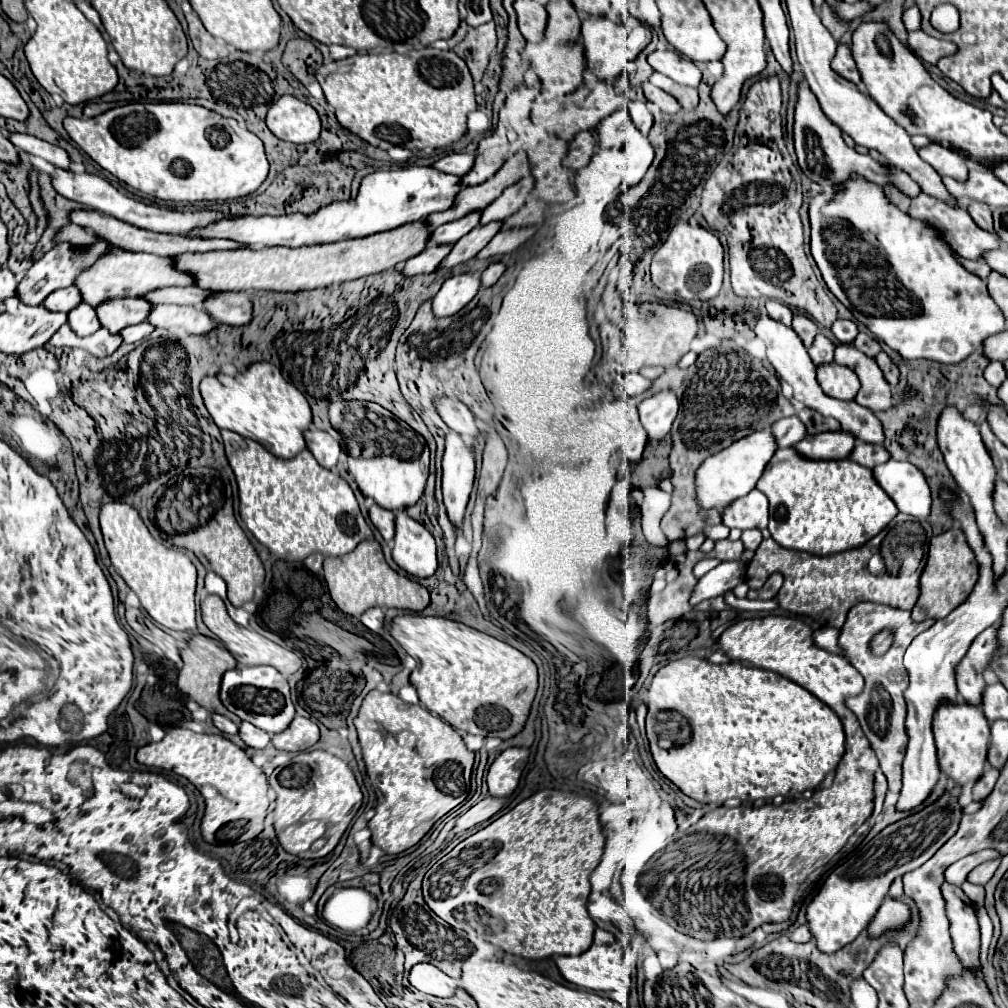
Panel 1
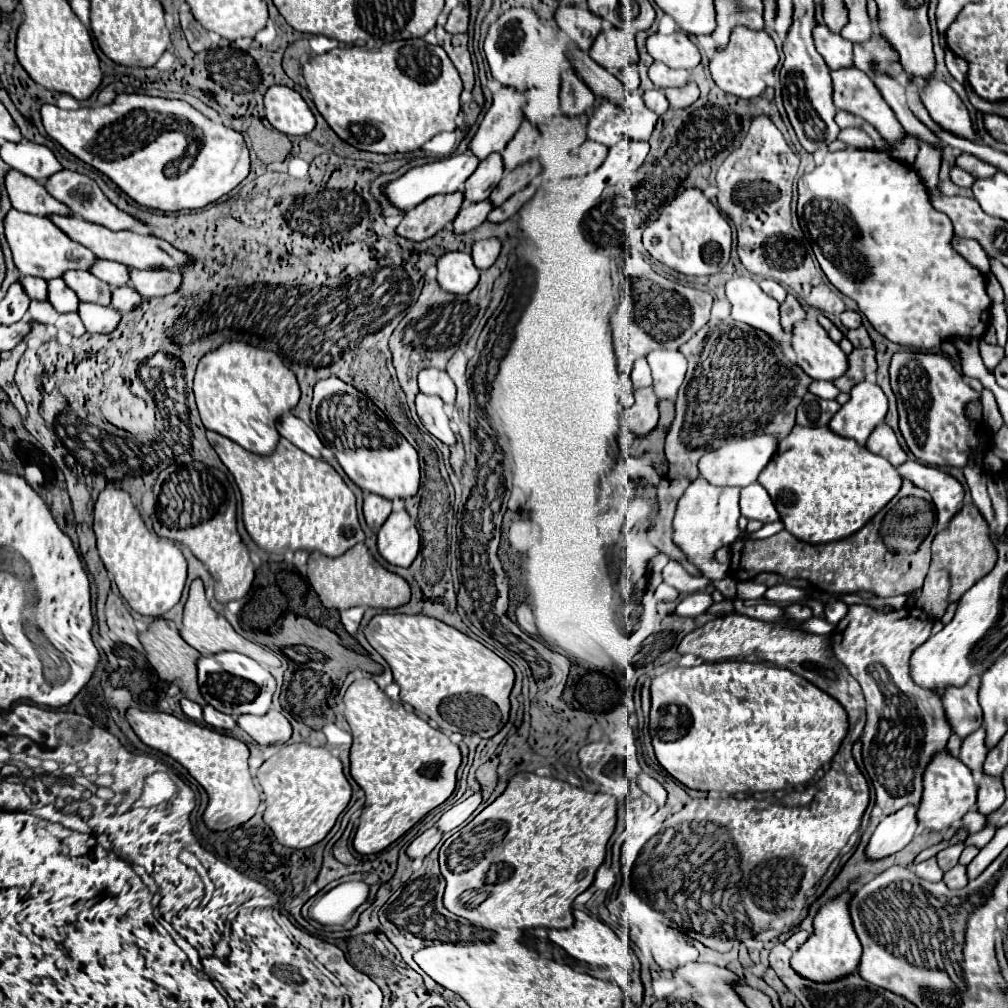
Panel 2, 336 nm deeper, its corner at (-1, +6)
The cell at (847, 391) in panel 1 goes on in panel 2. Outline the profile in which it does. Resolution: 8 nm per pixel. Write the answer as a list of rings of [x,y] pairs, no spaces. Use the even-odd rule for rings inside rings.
[[[807,317],[793,325],[791,347],[797,365],[817,381],[833,381],[847,371],[847,355],[817,319]]]

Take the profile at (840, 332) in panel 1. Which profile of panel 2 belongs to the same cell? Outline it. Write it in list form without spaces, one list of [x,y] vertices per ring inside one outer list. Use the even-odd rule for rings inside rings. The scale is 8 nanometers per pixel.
[[[843,311],[841,313],[841,323],[847,329],[857,329],[857,327],[861,327],[861,315],[857,311]]]

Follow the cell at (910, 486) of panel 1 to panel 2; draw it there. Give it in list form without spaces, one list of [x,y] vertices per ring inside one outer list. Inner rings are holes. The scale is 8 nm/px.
[[[907,461],[899,465],[897,471],[901,477],[913,481],[917,487],[923,487],[931,493],[933,505],[937,509],[937,523],[939,527],[945,527],[963,501],[963,485],[949,473],[937,467],[923,465],[919,461]]]

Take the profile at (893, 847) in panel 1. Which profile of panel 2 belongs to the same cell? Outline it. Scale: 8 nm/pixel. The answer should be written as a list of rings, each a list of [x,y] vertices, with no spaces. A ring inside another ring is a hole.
[[[843,893],[839,899],[819,909],[813,921],[813,935],[791,957],[791,967],[795,969],[795,973],[801,973],[801,977],[807,977],[811,981],[837,981],[839,977],[845,977],[859,967],[861,943],[855,937],[855,929],[851,925],[849,899],[851,893]]]

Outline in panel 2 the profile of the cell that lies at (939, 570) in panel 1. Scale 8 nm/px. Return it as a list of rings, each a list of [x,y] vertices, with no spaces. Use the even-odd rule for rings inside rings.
[[[965,505],[943,529],[931,545],[933,559],[931,569],[925,577],[925,585],[921,595],[917,597],[915,605],[923,609],[931,619],[941,619],[949,603],[957,603],[961,595],[973,587],[981,577],[985,577],[997,561],[997,549],[991,539],[989,523],[983,519],[979,509],[975,505]]]

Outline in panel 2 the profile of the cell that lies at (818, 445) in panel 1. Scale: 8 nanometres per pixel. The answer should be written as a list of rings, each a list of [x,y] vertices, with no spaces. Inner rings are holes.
[[[861,381],[849,391],[851,399],[835,413],[829,427],[841,435],[865,445],[871,431],[883,423],[887,413],[887,397],[877,383]]]

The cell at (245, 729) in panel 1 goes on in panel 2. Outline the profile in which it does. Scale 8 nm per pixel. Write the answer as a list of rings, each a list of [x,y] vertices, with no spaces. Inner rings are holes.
[[[205,705],[205,707],[203,707],[203,721],[205,721],[207,725],[215,727],[215,729],[233,729],[233,727],[237,727],[237,723],[235,723],[233,717],[223,715],[221,711],[213,709],[211,705]]]

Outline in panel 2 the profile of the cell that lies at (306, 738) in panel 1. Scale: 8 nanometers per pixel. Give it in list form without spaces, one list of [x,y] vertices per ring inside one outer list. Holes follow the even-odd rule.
[[[269,709],[265,715],[239,715],[237,725],[259,745],[283,745],[291,737],[289,721],[275,709]]]

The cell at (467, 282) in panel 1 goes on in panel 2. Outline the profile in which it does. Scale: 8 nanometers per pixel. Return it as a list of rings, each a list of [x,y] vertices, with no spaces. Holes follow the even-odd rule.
[[[445,253],[437,261],[437,283],[455,295],[467,295],[479,281],[479,269],[467,253]]]

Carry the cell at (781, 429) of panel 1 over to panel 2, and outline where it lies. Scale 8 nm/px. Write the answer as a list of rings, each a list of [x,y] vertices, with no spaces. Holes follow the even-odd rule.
[[[757,435],[751,439],[731,439],[723,447],[719,447],[711,453],[705,453],[699,459],[699,475],[715,487],[739,487],[739,489],[743,489],[743,487],[757,481],[761,469],[771,461],[775,451],[777,451],[777,441],[771,435]]]

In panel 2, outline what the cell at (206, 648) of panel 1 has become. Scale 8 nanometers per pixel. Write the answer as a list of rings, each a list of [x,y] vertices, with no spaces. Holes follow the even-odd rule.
[[[155,619],[147,627],[147,631],[139,633],[139,641],[145,647],[145,657],[147,657],[149,665],[157,671],[157,675],[163,681],[177,685],[181,689],[183,697],[199,703],[201,707],[207,705],[205,699],[199,693],[199,685],[197,685],[197,665],[195,663],[199,659],[199,651],[195,651],[191,645],[187,645],[181,639],[181,635],[179,635],[179,631],[177,631],[177,627],[175,627],[173,621],[169,621],[169,619]]]

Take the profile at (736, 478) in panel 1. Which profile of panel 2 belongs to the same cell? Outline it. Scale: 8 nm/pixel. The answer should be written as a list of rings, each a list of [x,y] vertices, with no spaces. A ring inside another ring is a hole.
[[[705,479],[693,481],[683,497],[677,503],[675,519],[673,519],[673,543],[685,553],[689,563],[693,563],[703,577],[711,581],[719,581],[727,577],[729,567],[717,563],[715,551],[731,545],[741,537],[741,529],[737,525],[739,513],[739,489],[737,487],[713,487]]]

